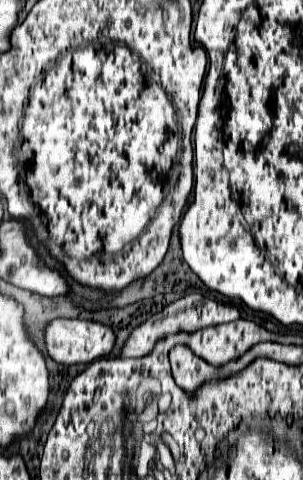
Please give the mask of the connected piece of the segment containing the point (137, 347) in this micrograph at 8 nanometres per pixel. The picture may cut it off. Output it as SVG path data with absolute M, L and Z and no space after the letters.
M191 293L191 295L185 295L185 297L177 299L175 303L167 305L161 313L155 313L151 319L147 319L143 325L139 325L131 333L129 341L125 343L121 357L145 357L145 355L149 355L153 351L157 341L165 339L167 335L173 335L173 333L195 333L199 329L205 329L205 327L211 327L211 325L229 323L229 321L237 321L237 319L239 319L239 311L235 307L217 303L217 301L207 299L207 297L199 295L199 293Z

